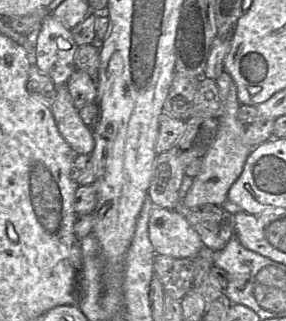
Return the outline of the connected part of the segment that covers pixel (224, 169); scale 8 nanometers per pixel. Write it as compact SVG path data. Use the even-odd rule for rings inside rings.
M224 70L216 79L219 93L223 101L223 113L219 118L219 131L211 148L203 157L204 170L193 177L193 184L182 203L192 210L199 210L204 205L222 206L228 200L228 192L241 175L248 156L254 148L243 143L246 126L238 119L241 103L237 97L237 87L232 77Z

